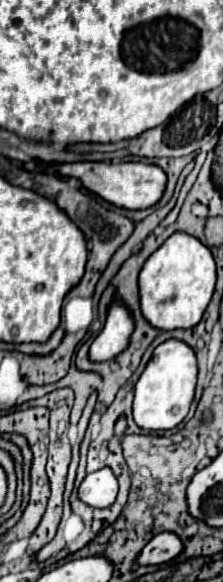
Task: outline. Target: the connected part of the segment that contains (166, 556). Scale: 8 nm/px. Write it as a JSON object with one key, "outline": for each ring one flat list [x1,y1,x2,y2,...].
{"outline":[[161,532,145,544,145,548,137,556,137,564,139,566,163,564,163,562,173,560,181,550,183,550,183,544,179,536,175,536,173,532]]}

